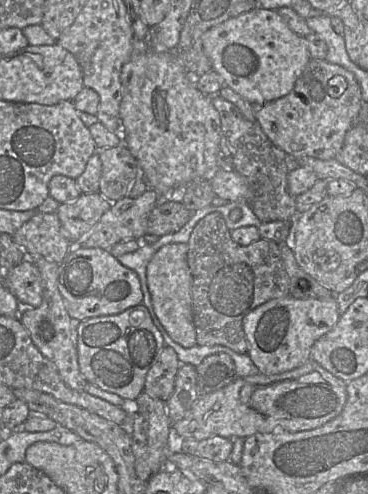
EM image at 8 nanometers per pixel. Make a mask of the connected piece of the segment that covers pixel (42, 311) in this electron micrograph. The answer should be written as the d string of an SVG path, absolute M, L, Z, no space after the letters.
M28 257L33 260L42 279L42 302L37 308L23 308L19 320L28 331L33 343L44 357L50 360L63 380L71 389L84 391L87 381L82 376L77 354L78 325L81 321L71 318L58 289L59 265L43 257Z

